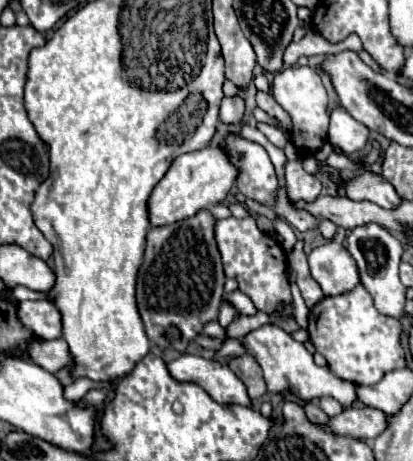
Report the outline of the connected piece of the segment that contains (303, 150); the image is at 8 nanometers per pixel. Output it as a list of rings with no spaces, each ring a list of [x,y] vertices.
[[[286,66],[280,72],[274,74],[270,92],[274,100],[288,112],[292,118],[292,130],[290,130],[290,140],[296,148],[298,158],[310,156],[320,150],[320,146],[328,138],[328,122],[330,122],[330,112],[328,112],[328,92],[318,76],[318,72],[310,66]]]

